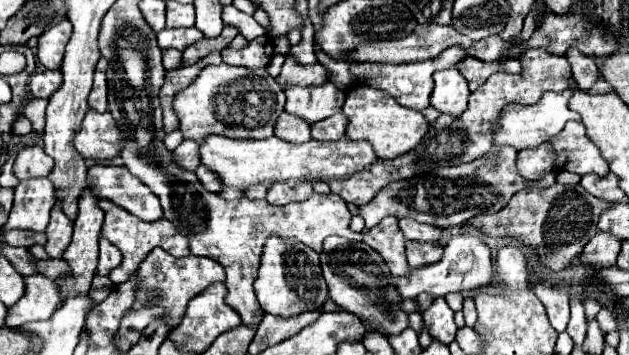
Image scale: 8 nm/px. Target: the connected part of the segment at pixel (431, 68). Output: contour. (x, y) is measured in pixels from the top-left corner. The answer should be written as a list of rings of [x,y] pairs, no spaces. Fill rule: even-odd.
[[[453,47],[444,50],[440,55],[434,59],[426,61],[418,61],[418,63],[408,63],[408,65],[382,65],[382,63],[352,63],[350,65],[350,73],[356,77],[358,85],[368,85],[380,91],[386,91],[390,97],[396,99],[398,105],[408,107],[408,109],[416,109],[422,111],[430,105],[430,93],[434,87],[432,75],[436,71],[448,69],[456,65],[458,61],[467,56],[466,52],[459,47]]]

